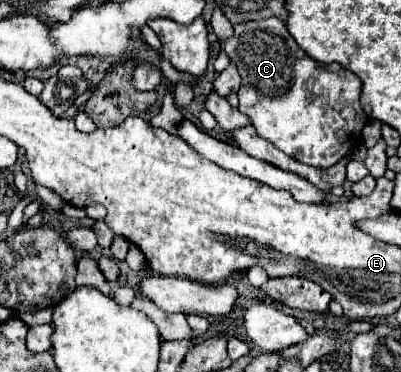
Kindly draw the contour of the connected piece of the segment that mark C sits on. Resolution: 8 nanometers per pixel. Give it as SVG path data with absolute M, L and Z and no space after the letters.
M268 17L262 21L248 21L246 25L238 23L234 25L232 37L218 41L218 51L228 55L230 63L236 65L242 77L242 87L238 91L238 109L250 117L256 133L278 147L282 153L310 167L328 169L358 145L358 135L362 129L360 123L368 121L366 113L360 107L360 79L338 63L322 65L318 61L312 61L294 43L294 37L284 27L284 21L278 17Z

